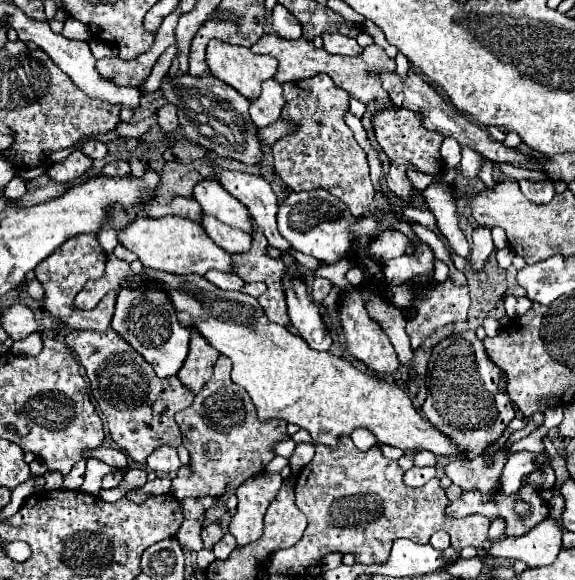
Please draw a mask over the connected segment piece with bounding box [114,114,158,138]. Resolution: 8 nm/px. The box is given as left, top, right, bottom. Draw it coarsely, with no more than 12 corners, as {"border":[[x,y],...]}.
{"border":[[152,116],[114,128],[118,136],[142,138],[156,122]]}

